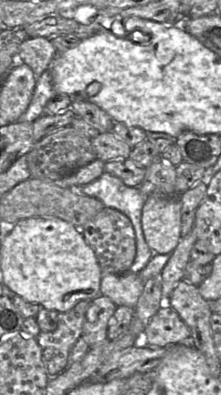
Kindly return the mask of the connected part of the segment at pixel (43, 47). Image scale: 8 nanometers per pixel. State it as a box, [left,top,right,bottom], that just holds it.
[18,37,57,77]

